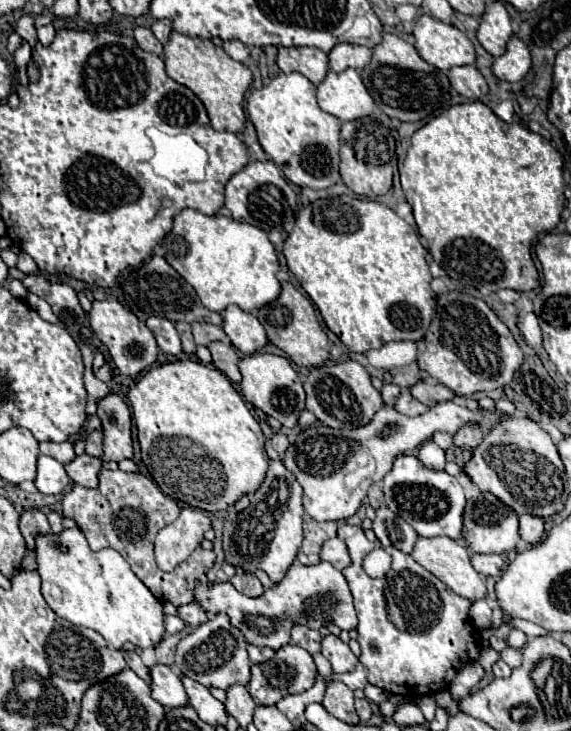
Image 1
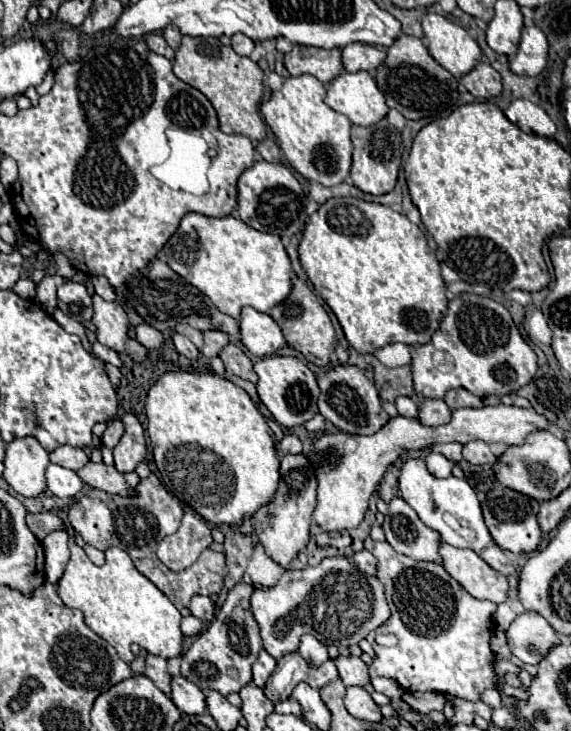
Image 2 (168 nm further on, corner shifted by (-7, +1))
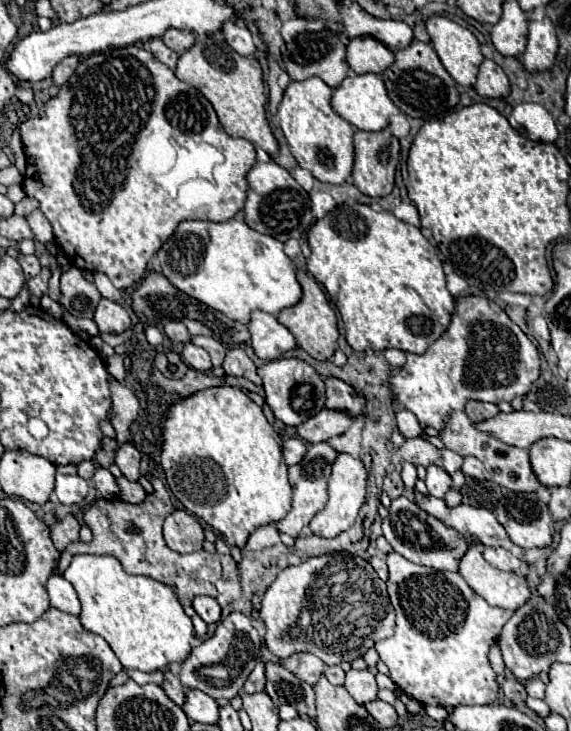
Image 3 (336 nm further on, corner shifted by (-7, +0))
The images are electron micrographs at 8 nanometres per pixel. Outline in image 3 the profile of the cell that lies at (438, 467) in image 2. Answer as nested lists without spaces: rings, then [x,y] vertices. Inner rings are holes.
[[[428,466],[426,468],[426,486],[428,486],[428,492],[430,496],[436,496],[436,498],[444,498],[444,494],[448,492],[448,488],[452,486],[452,478],[440,468],[440,466]]]

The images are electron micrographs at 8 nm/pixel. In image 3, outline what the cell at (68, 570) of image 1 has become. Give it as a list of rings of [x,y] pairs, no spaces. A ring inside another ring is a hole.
[[[76,554],[64,572],[64,578],[74,586],[82,604],[82,626],[92,634],[102,636],[124,668],[154,672],[172,662],[184,662],[190,656],[194,626],[170,584],[126,574],[114,556],[90,554]]]

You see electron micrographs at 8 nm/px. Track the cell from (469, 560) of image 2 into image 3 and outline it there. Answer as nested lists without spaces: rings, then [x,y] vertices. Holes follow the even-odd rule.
[[[470,544],[468,552],[460,560],[460,574],[476,594],[486,598],[490,606],[516,610],[532,596],[526,576],[494,568],[484,560],[482,548],[474,544]]]

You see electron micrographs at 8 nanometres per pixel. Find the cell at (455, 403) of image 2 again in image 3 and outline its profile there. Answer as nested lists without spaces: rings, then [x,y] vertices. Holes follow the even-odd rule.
[[[468,402],[468,404],[466,404],[466,414],[468,414],[474,422],[482,422],[482,420],[488,420],[488,418],[500,414],[500,410],[498,410],[498,406],[494,406],[494,404]]]

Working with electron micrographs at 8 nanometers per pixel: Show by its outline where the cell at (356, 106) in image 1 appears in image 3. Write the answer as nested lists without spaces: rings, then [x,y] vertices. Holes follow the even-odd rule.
[[[360,74],[360,76],[348,76],[342,86],[334,90],[332,96],[332,108],[338,116],[342,116],[346,122],[356,126],[358,130],[368,130],[368,132],[378,132],[388,126],[390,116],[398,114],[398,106],[388,98],[386,86],[380,74]]]

